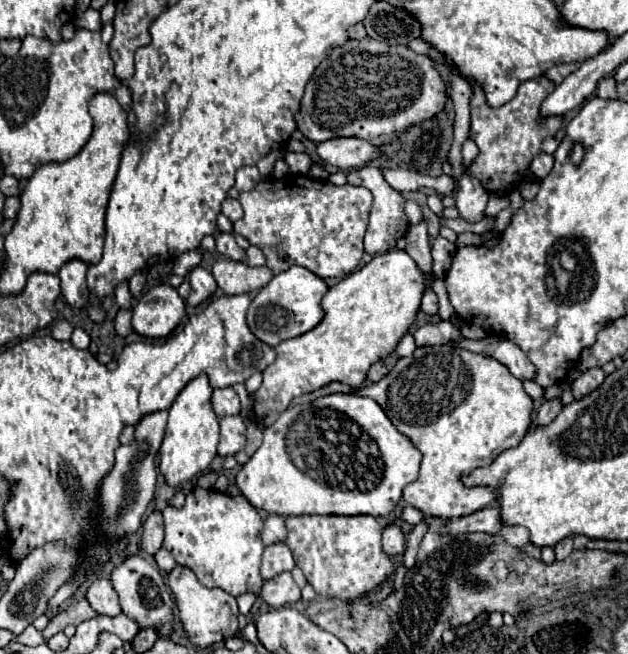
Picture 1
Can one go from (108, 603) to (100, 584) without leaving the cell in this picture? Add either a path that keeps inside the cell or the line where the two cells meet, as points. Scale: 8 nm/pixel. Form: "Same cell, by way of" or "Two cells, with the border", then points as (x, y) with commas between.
Same cell, by way of (104, 595)

